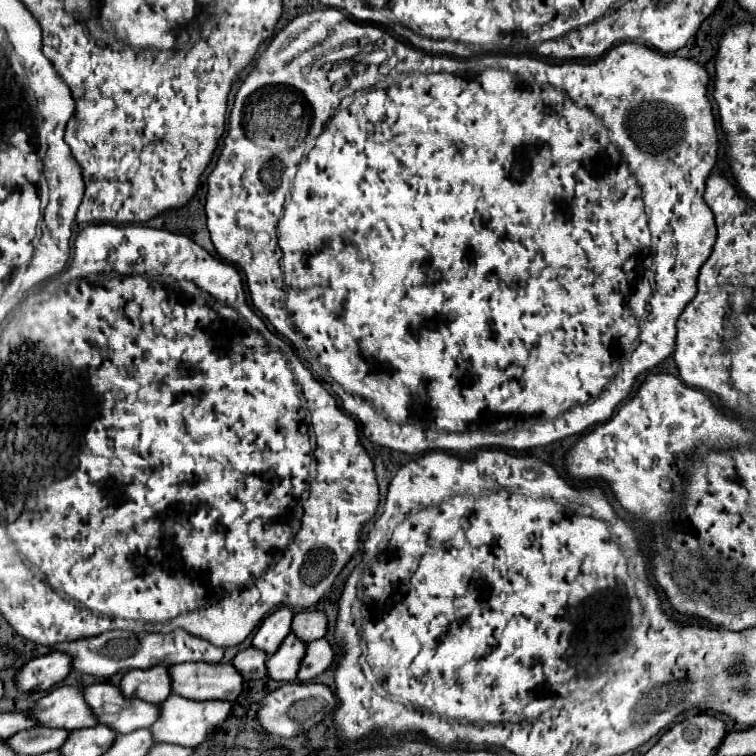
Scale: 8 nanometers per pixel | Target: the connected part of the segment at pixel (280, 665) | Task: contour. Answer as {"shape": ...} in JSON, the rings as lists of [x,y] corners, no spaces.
{"shape":[[[288,634],[276,654],[268,658],[268,676],[276,682],[294,682],[300,660],[304,658],[304,648],[306,644],[300,644],[296,636]]]}

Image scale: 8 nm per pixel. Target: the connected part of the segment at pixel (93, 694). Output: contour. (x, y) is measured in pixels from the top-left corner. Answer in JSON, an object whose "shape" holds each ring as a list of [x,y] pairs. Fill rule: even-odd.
{"shape":[[[92,684],[84,688],[84,700],[98,724],[108,726],[116,734],[148,728],[152,720],[156,720],[156,704],[128,700],[120,694],[120,688],[112,684]]]}

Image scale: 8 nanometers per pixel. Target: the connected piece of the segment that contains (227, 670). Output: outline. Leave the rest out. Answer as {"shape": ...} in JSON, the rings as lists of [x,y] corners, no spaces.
{"shape":[[[176,664],[168,668],[172,692],[188,700],[234,700],[242,690],[242,676],[232,664]]]}

